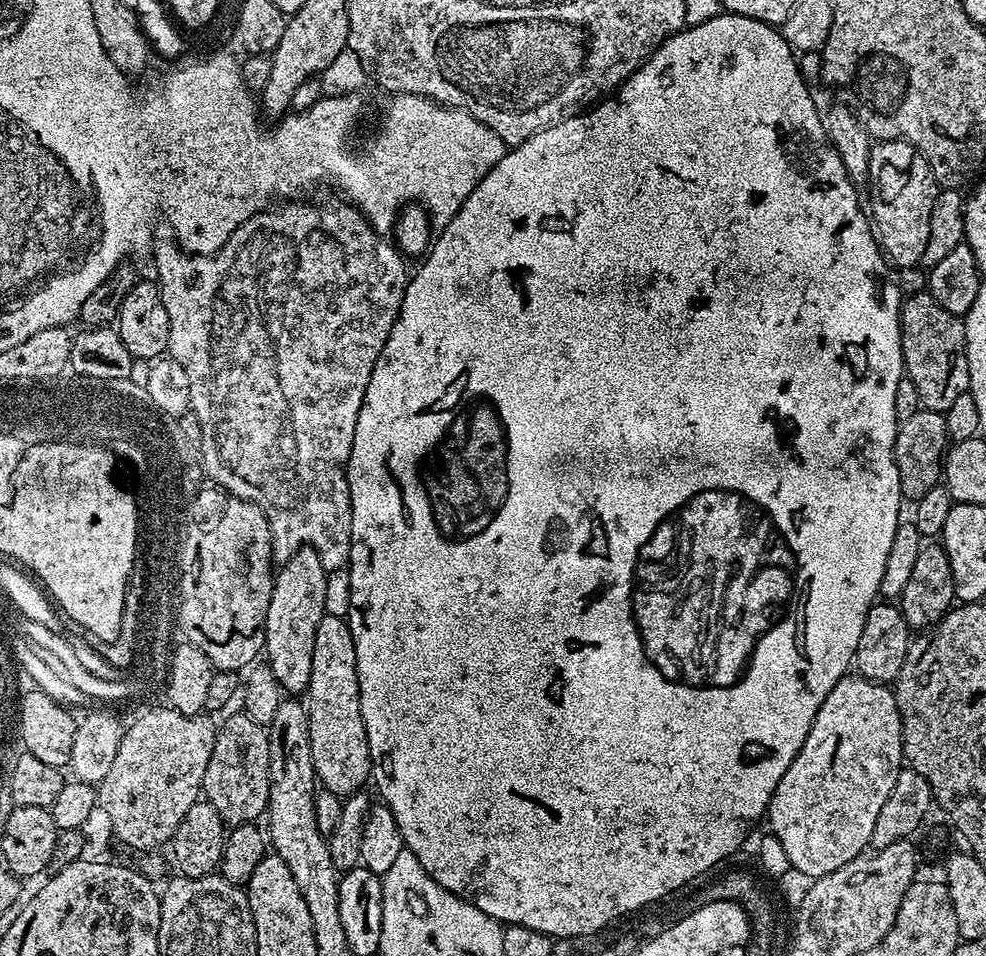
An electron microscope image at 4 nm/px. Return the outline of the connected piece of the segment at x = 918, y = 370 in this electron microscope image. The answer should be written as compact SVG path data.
M920 290L912 297L905 299L900 305L900 345L904 355L906 378L914 382L914 390L918 390L921 409L946 413L957 401L958 396L968 392L970 370L966 358L966 330L964 321L959 316L950 314L934 302L927 290Z

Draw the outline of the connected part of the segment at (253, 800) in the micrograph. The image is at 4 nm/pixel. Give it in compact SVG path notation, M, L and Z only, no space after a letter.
M240 712L218 725L214 750L206 766L202 796L218 810L225 825L251 824L267 813L270 798L268 729Z

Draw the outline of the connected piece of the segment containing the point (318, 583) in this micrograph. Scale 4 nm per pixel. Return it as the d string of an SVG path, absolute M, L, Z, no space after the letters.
M300 548L285 564L279 565L272 582L270 606L266 610L266 626L264 627L264 652L268 660L267 667L274 670L274 678L278 678L281 689L288 694L307 693L310 682L310 666L314 666L314 634L318 634L318 622L325 616L326 578L329 569L322 566L322 558L315 548Z

